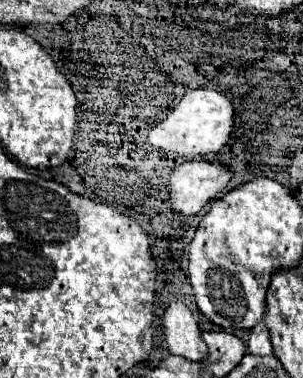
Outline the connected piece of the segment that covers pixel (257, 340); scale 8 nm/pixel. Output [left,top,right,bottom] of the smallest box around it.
[248,322,272,356]

